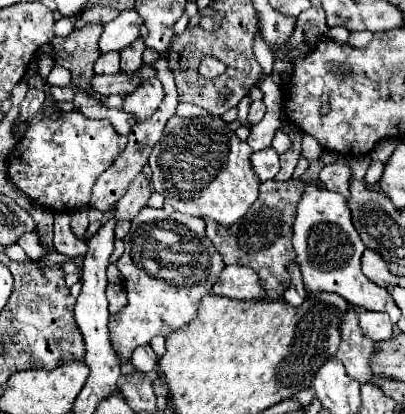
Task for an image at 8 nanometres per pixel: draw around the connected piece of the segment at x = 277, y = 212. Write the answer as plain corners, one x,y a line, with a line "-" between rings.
289,179
289,181
265,181
261,183
261,191
253,207
233,223
231,227
223,227
215,223
213,219
205,219
207,225
207,237
217,247
217,251
223,255
223,261
239,263
251,267
257,275
261,275
263,287
275,297
281,297
285,291
285,273
287,265
293,263
295,251
291,247
291,225
297,215
297,203
299,197
305,191
305,181
301,179

